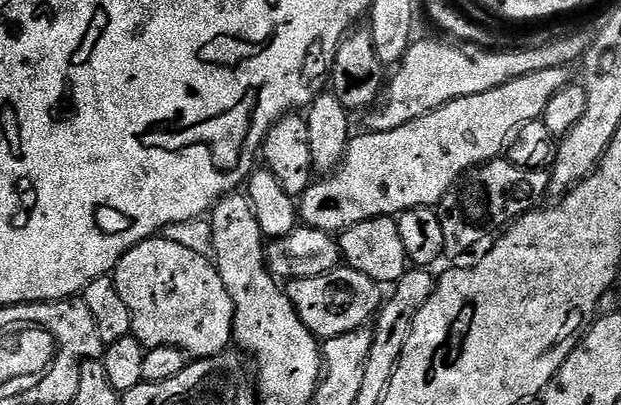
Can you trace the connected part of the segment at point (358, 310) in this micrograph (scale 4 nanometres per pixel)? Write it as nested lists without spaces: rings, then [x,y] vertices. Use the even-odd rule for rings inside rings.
[[[340,265],[324,276],[291,278],[284,286],[288,300],[296,308],[300,320],[319,340],[344,336],[353,330],[363,329],[366,321],[379,313],[384,302],[379,283],[374,282],[364,272],[356,272],[348,265]]]

